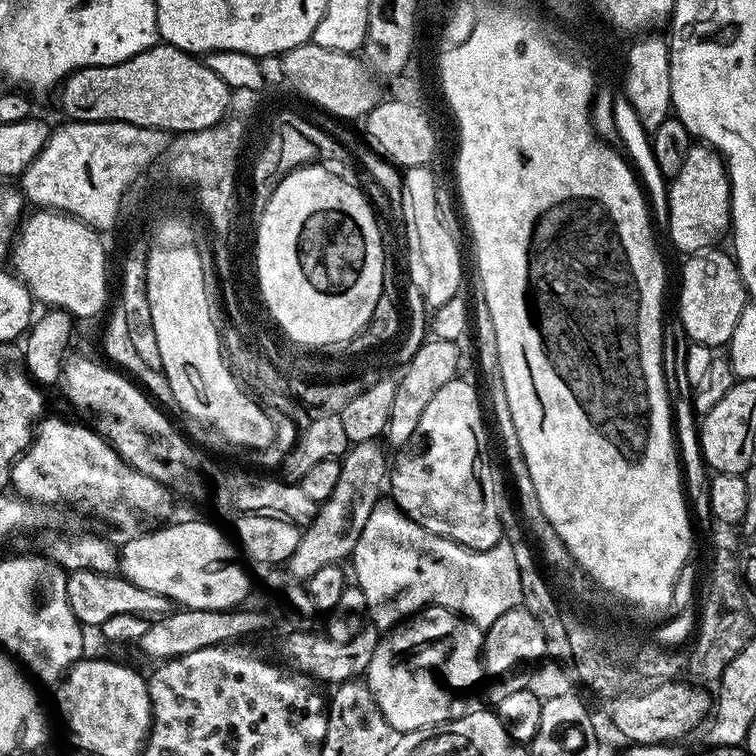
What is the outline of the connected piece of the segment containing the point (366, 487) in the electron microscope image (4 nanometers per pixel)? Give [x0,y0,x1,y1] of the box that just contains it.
[286,440,390,582]

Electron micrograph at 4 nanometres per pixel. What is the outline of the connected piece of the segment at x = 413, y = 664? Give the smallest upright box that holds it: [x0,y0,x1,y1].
[366,608,483,734]

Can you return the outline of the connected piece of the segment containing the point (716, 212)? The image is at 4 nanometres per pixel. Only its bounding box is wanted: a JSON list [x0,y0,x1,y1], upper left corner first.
[666,142,732,254]

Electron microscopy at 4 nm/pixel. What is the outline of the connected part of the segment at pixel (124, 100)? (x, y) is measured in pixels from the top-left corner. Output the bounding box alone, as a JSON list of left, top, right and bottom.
[59,42,234,134]

